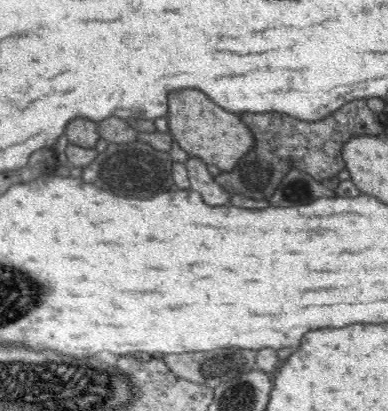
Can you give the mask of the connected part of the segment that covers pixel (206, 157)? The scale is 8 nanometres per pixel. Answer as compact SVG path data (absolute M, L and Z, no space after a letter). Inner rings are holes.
M183 91L169 95L169 127L173 139L195 159L205 161L207 165L219 167L227 177L237 169L237 165L245 159L247 153L253 151L255 137L247 129L247 125L233 113L217 107L209 97L199 91Z

